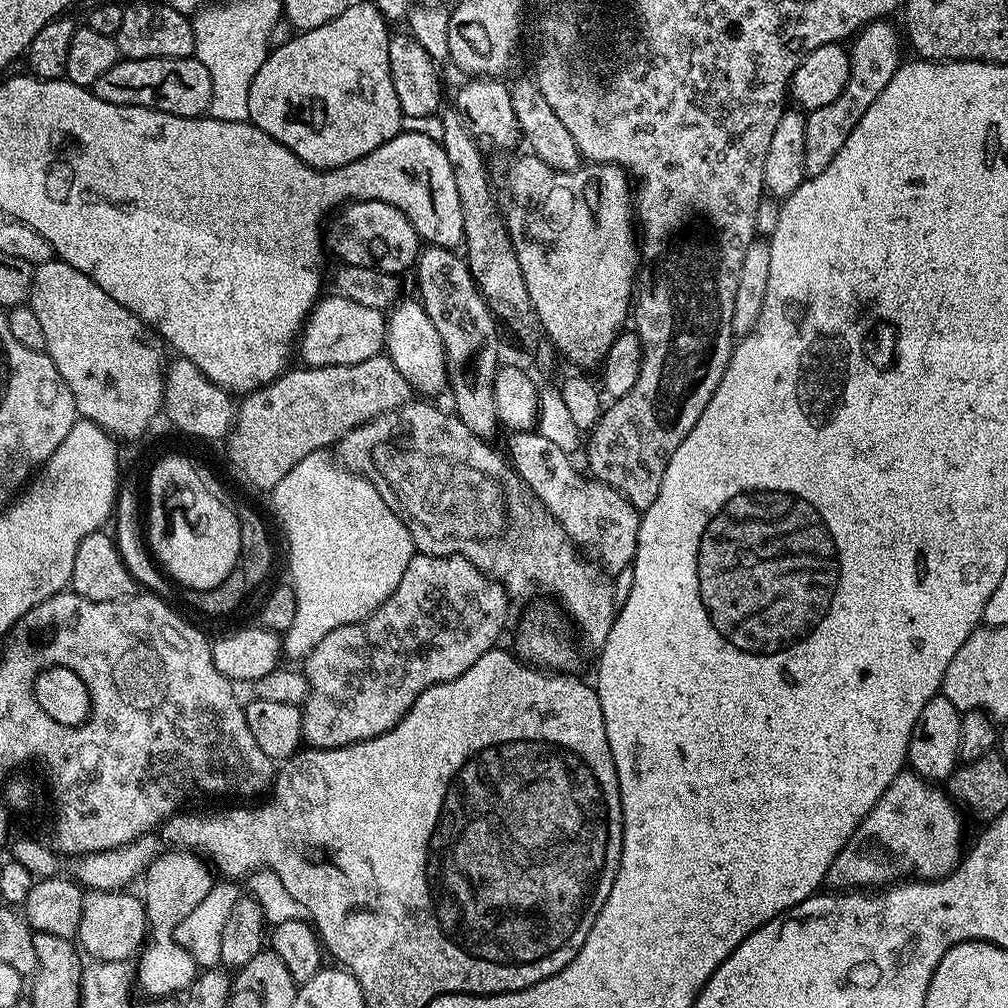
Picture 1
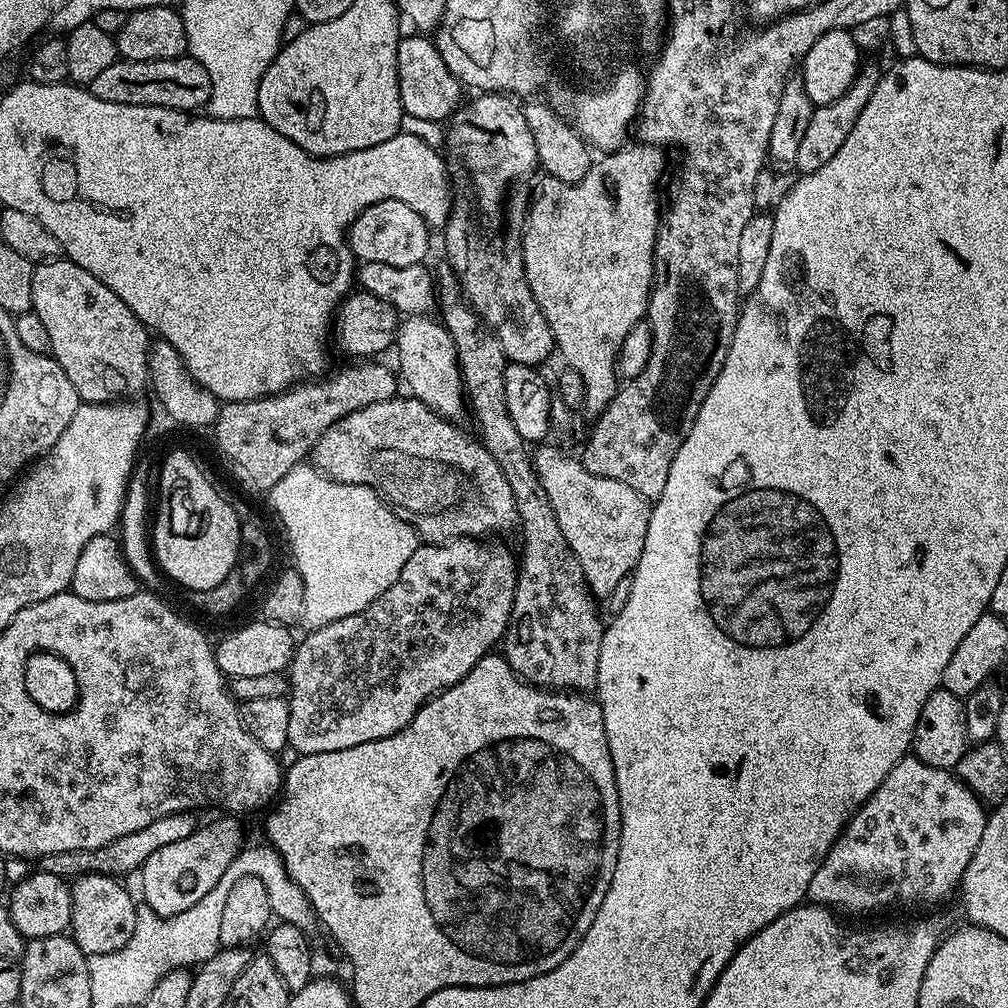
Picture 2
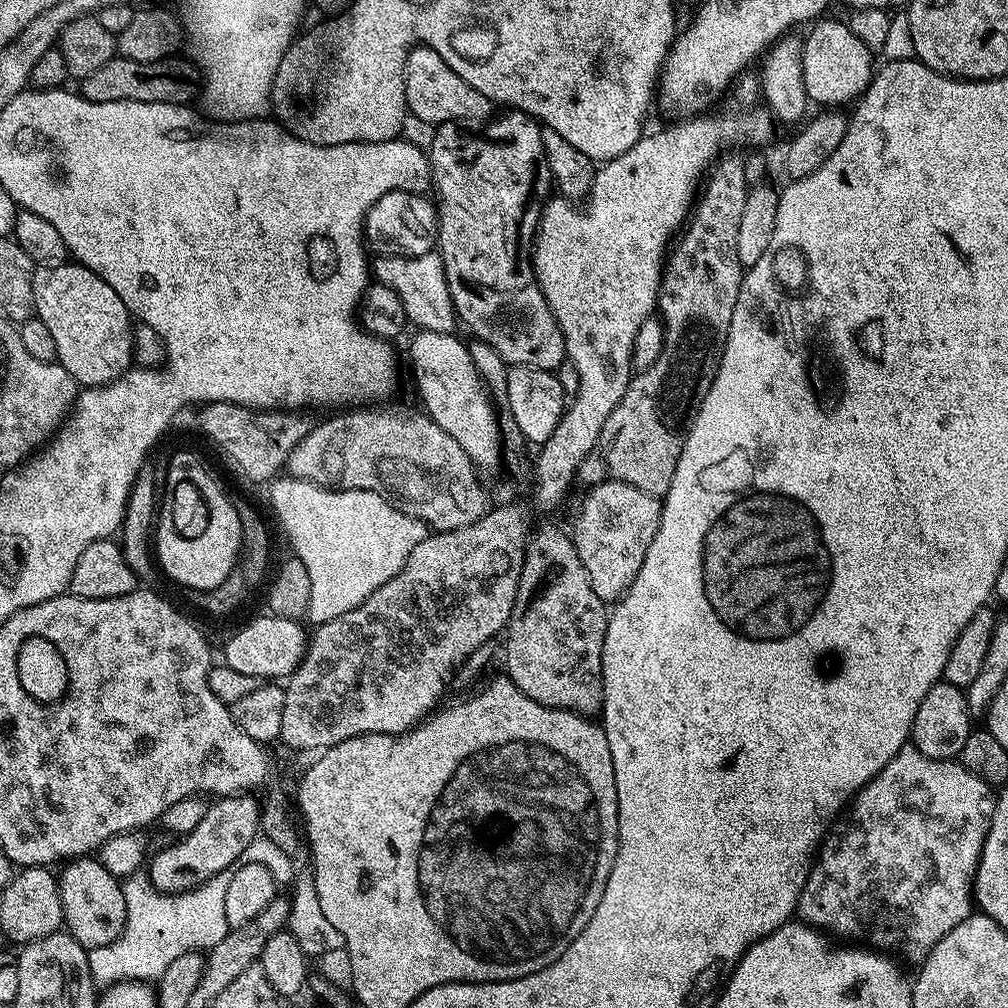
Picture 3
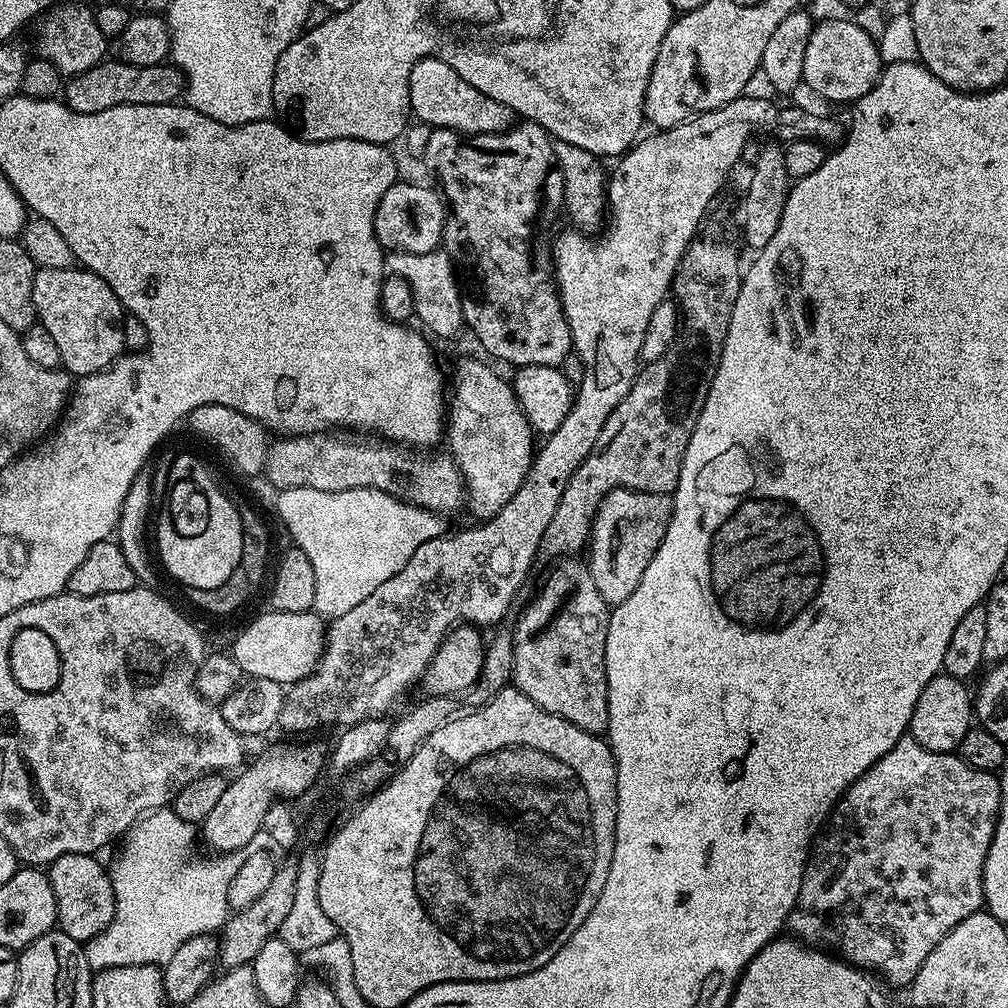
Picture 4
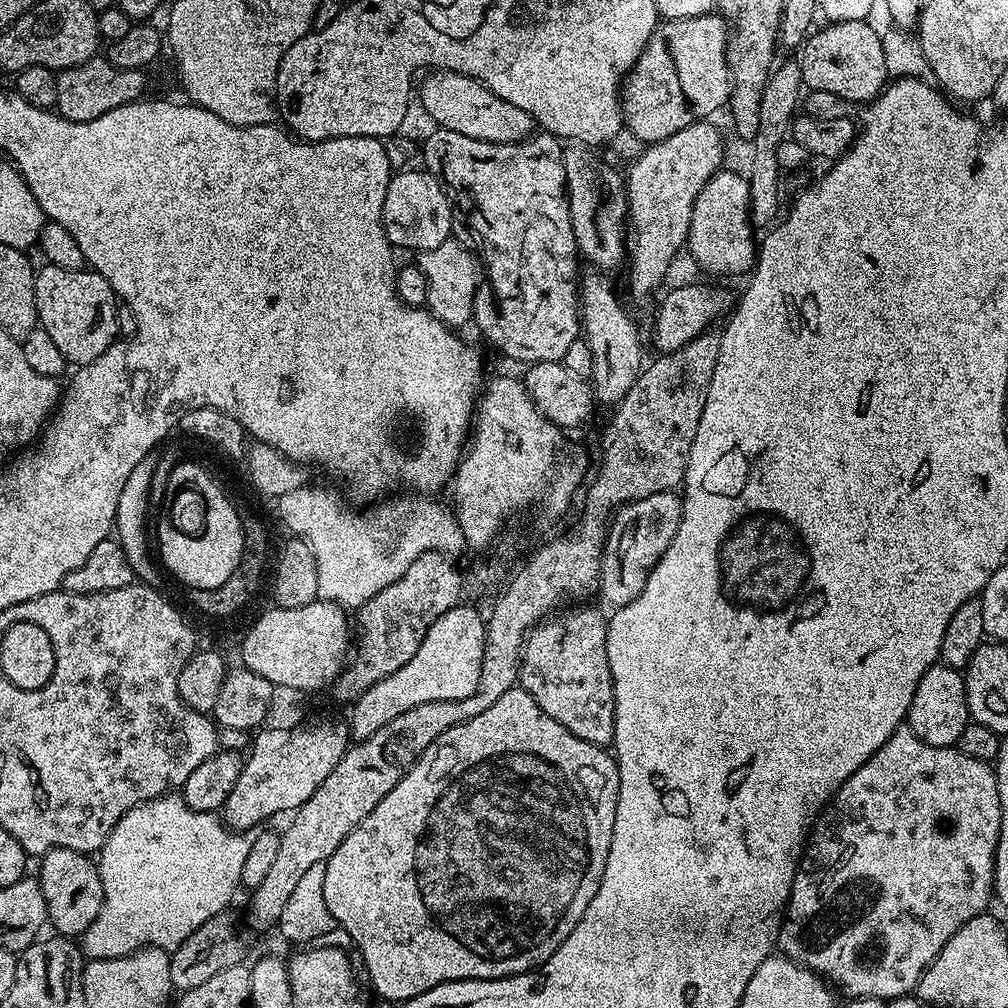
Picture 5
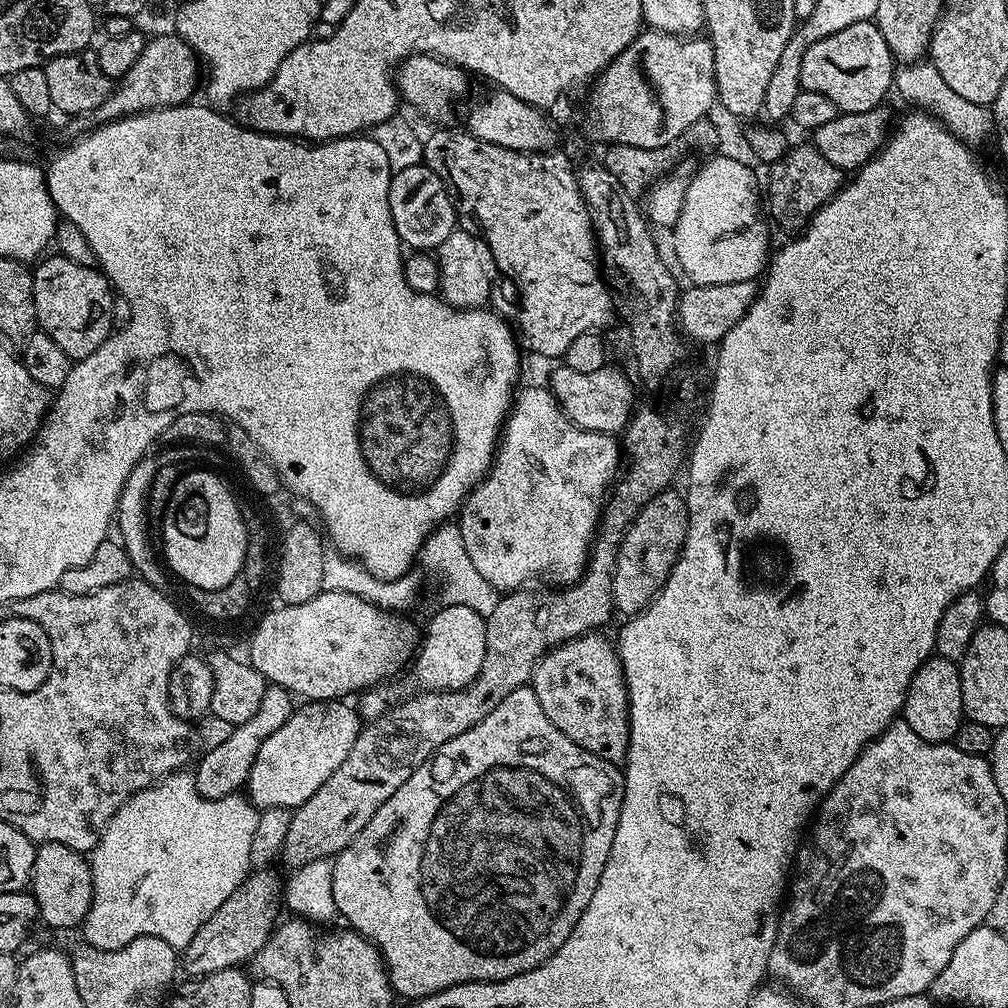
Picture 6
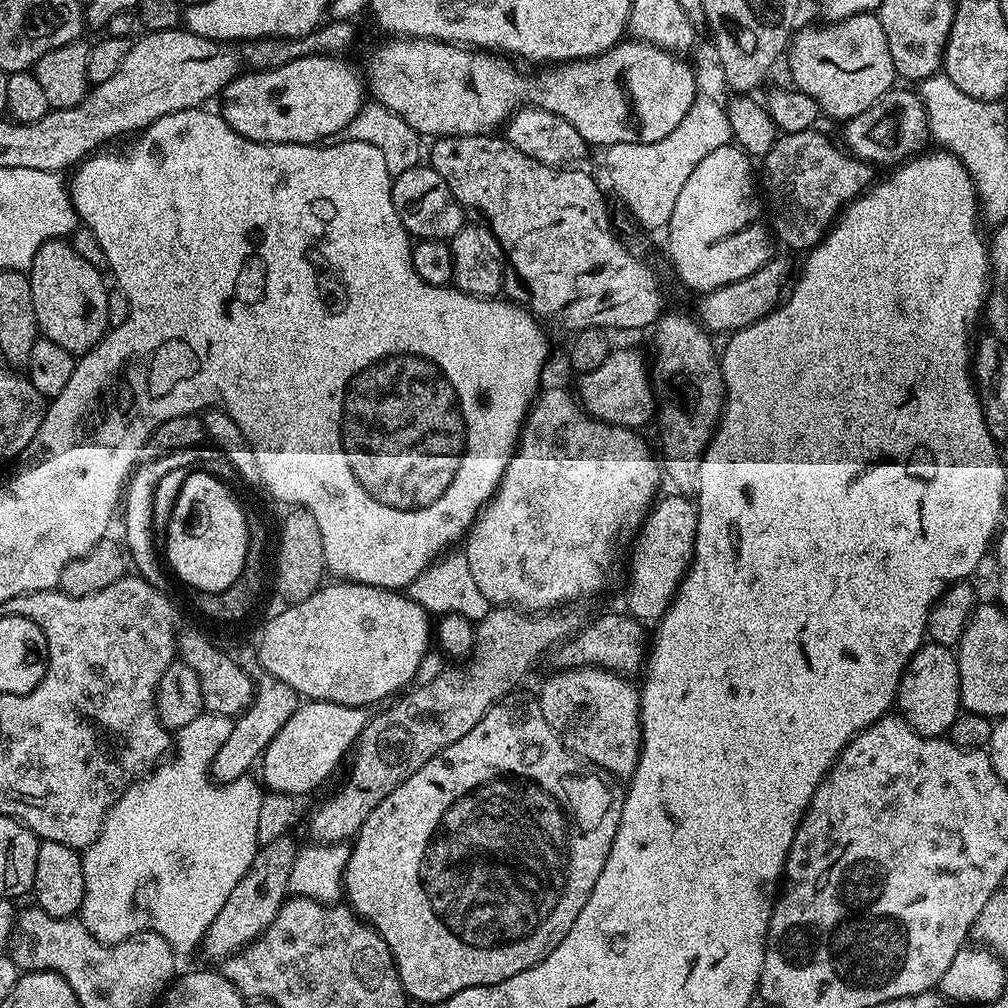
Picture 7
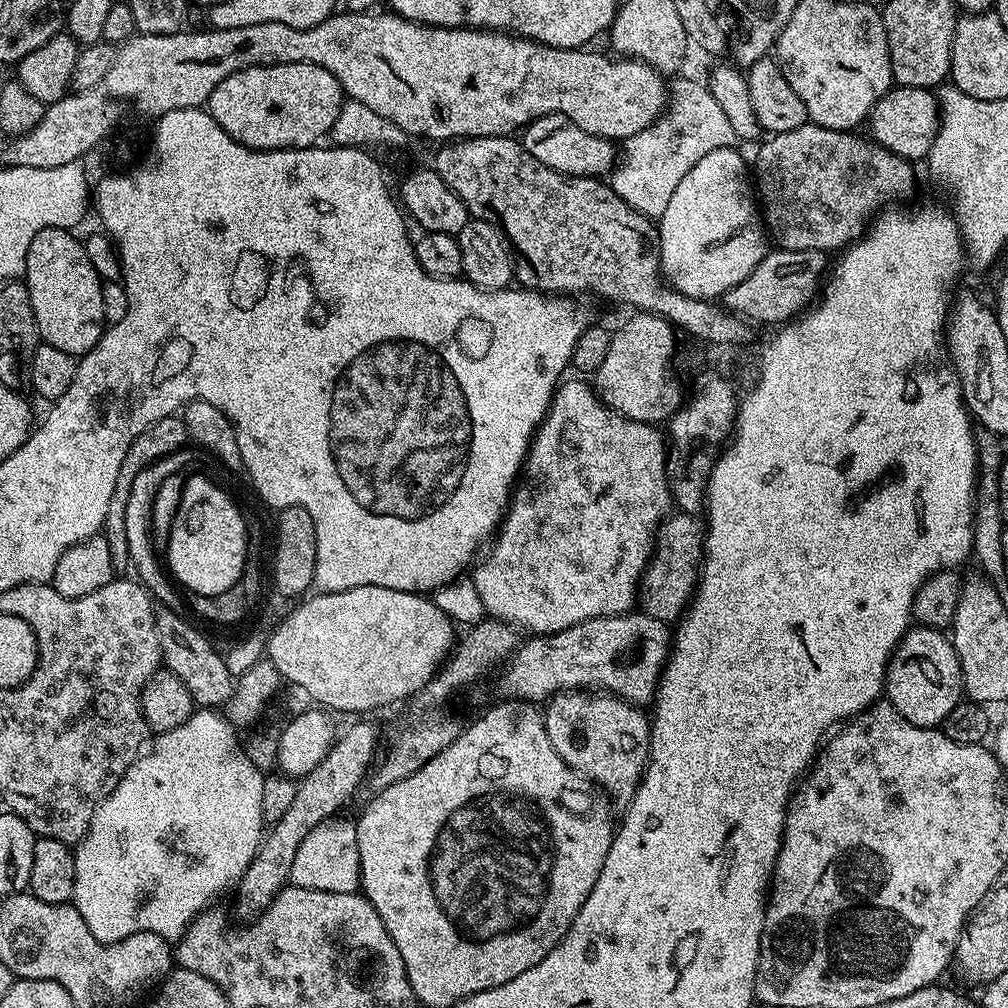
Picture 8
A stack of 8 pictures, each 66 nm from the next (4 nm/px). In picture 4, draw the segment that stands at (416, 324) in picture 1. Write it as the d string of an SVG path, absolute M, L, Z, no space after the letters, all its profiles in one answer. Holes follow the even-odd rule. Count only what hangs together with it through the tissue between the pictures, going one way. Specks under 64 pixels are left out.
M480 360L457 362L452 376L450 372L450 403L446 408L446 444L452 447L450 455L464 479L467 511L472 511L476 515L475 519L480 522L498 514L498 510L502 510L502 506L506 506L506 502L510 502L510 498L518 494L522 482L528 476L534 455L534 433L511 383L492 372L493 365L488 364L483 364Z

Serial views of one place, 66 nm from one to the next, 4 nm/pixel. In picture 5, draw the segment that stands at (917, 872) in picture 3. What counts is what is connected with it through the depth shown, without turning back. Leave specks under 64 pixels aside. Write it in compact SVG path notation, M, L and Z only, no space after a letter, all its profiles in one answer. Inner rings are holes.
M907 726L900 727L897 732L890 734L890 738L881 748L879 748L871 758L866 762L862 762L862 766L858 766L858 770L854 770L854 774L850 774L850 778L846 778L846 782L834 793L832 799L824 805L824 811L816 817L816 822L812 826L812 831L808 834L808 843L804 850L804 855L800 857L799 865L796 869L796 877L792 883L792 893L788 899L788 907L784 921L780 924L780 939L778 948L788 959L793 960L801 968L808 968L815 972L817 976L824 977L829 985L841 997L849 996L852 1000L881 1000L887 1002L889 1000L898 1000L902 996L915 993L916 984L920 981L923 974L931 966L946 942L950 942L950 938L954 938L954 934L958 934L958 930L962 930L962 926L966 926L966 922L970 922L970 918L981 915L985 911L984 908L994 896L994 885L996 882L996 847L998 846L998 838L1000 837L1000 827L1002 826L1002 806L998 802L998 782L996 781L996 773L993 765L986 760L978 758L970 758L966 754L962 754L959 748L953 746L950 748L939 748L938 746L930 746L926 742L922 742L913 734L912 729Z

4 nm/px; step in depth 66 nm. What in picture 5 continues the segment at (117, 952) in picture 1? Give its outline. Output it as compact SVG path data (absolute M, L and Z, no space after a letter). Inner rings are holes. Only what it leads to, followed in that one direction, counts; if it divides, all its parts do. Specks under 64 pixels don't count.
M55 848L47 852L45 856L39 857L40 872L38 879L42 896L46 898L46 910L48 911L48 924L56 927L55 931L65 938L83 937L84 931L98 918L98 912L102 910L102 878L97 861L87 852L78 850L66 850L65 848Z

